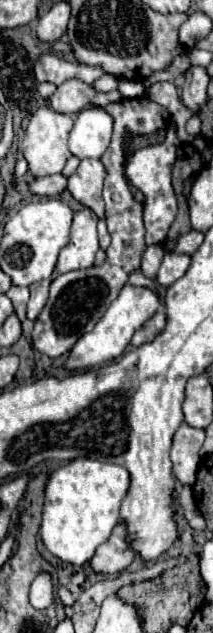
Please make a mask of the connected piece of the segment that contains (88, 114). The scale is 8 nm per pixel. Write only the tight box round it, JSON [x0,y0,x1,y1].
[69,108,113,158]

